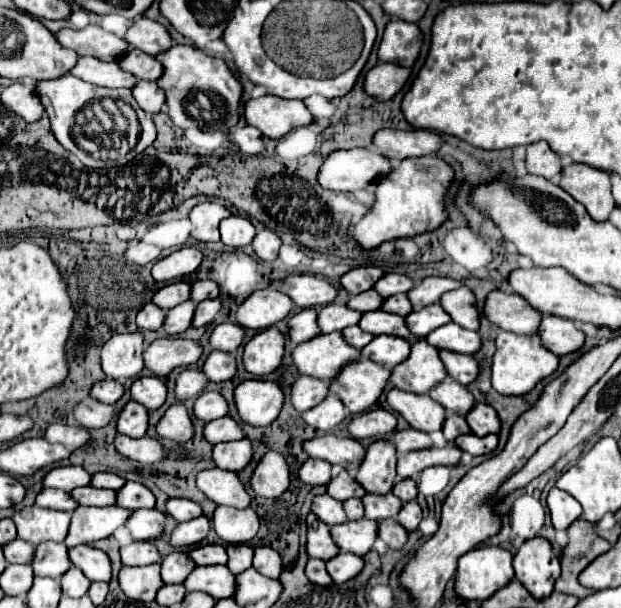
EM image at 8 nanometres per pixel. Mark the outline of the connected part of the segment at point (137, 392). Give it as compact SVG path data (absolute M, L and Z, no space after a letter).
M141 377L133 383L131 395L135 401L143 403L147 409L159 409L167 399L167 385L159 377Z

